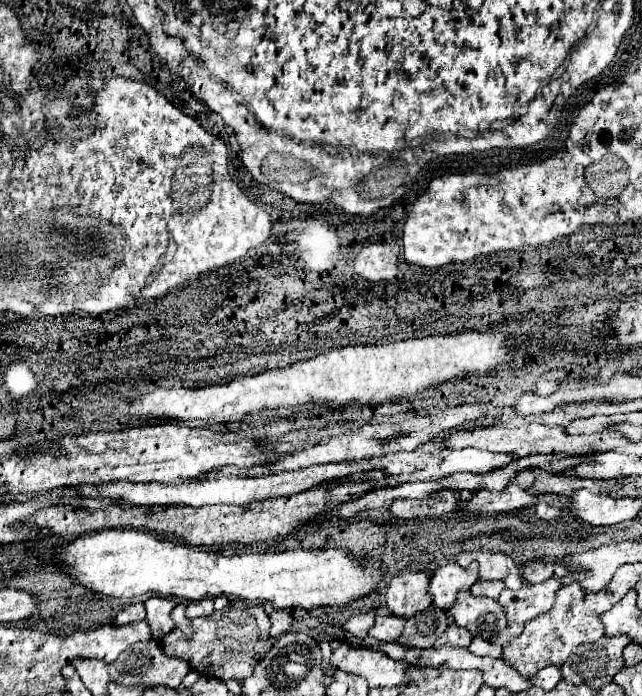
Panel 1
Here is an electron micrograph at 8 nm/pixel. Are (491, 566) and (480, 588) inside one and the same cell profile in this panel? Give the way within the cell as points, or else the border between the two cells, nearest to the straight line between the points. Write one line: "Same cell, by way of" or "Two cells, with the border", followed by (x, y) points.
Two cells, with the border (479, 580), (502, 580), (505, 583), (505, 588)

